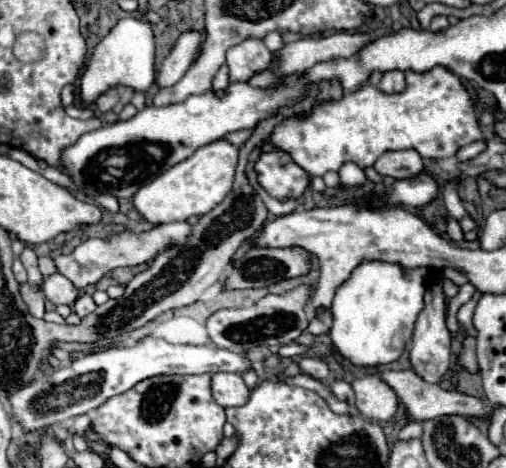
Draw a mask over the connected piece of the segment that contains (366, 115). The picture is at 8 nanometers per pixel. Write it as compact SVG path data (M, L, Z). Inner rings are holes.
M434 66L434 70L428 70L426 74L414 74L412 70L404 74L406 88L400 94L388 96L378 92L372 84L362 84L356 92L346 92L338 102L316 102L310 114L302 112L282 120L266 142L276 144L276 148L288 152L292 160L310 176L324 176L330 170L336 172L344 162L354 162L360 168L370 168L384 152L400 148L416 148L422 158L450 158L458 152L458 148L482 138L472 98L454 72L442 66Z

